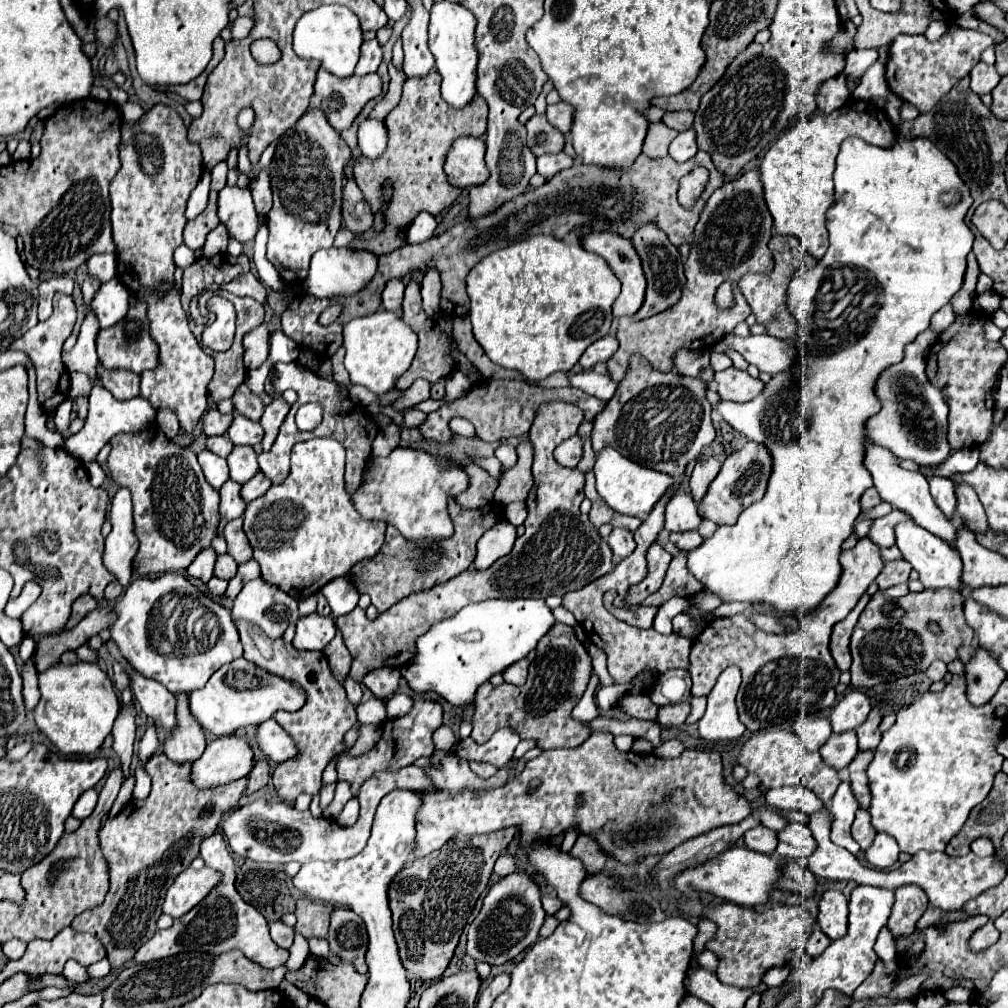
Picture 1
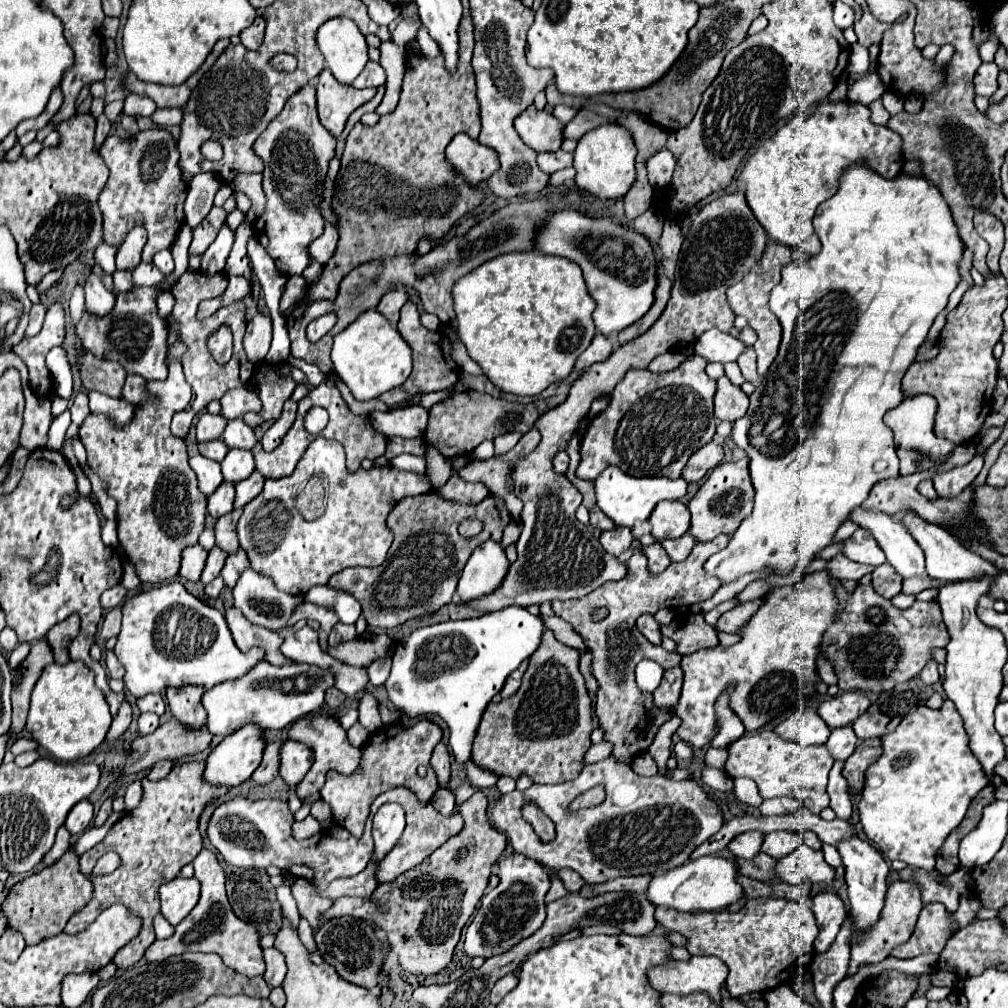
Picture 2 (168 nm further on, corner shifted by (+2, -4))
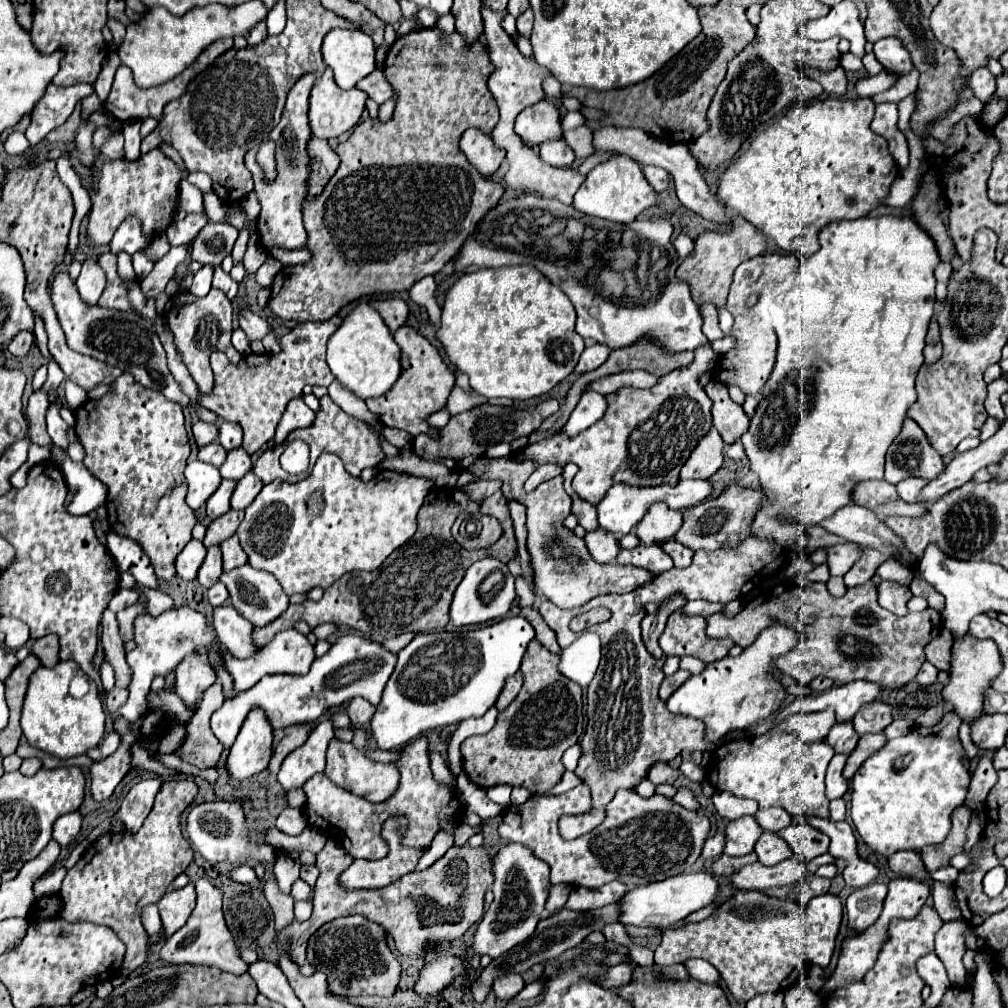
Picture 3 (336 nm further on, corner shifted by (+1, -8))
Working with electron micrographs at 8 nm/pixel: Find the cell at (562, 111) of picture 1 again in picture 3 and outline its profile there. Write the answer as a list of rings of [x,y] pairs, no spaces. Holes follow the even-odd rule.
[[[599,127],[599,131],[595,131],[595,135],[593,135],[593,147],[597,151],[619,151],[619,153],[629,155],[631,159],[639,161],[641,165],[663,167],[675,179],[677,197],[685,207],[693,209],[695,213],[703,215],[705,219],[709,219],[709,221],[713,221],[717,225],[729,225],[731,217],[727,215],[725,207],[717,201],[717,197],[713,197],[709,193],[707,183],[701,177],[701,171],[697,167],[697,161],[691,157],[691,153],[689,153],[685,143],[663,143],[663,141],[653,139],[651,135],[647,135],[645,131],[639,131],[635,127],[627,127],[627,129],[625,127]]]

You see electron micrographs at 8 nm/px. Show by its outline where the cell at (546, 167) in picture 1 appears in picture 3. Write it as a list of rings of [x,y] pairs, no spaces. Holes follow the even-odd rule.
[[[547,141],[539,147],[539,155],[541,159],[547,163],[547,165],[553,165],[553,167],[559,167],[559,169],[565,169],[565,167],[571,167],[573,161],[575,161],[575,153],[573,149],[563,141]]]

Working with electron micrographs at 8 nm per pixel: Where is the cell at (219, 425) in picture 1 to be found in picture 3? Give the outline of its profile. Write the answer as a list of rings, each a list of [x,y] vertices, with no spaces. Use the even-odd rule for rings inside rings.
[[[197,421],[197,423],[193,425],[193,435],[195,435],[197,445],[203,447],[203,445],[209,445],[209,443],[213,443],[213,441],[217,439],[217,435],[219,435],[219,427],[213,425],[213,423]]]

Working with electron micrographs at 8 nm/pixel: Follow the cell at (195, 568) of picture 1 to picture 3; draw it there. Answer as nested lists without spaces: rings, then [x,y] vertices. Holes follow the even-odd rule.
[[[191,539],[185,545],[185,549],[179,553],[177,561],[175,561],[177,575],[181,579],[185,579],[185,581],[193,581],[197,571],[199,571],[199,567],[201,567],[201,563],[203,563],[203,559],[205,559],[205,551],[207,549],[205,549],[205,545],[201,541]]]

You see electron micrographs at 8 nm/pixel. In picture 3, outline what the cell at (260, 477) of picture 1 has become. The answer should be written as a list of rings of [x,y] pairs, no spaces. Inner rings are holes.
[[[247,473],[241,481],[237,481],[237,487],[231,497],[231,509],[249,507],[249,503],[259,495],[261,487],[263,487],[263,481],[259,477],[255,477],[253,473]]]

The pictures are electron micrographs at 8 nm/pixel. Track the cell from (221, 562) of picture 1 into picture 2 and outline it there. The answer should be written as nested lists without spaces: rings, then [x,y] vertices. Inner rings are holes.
[[[212,547],[210,553],[208,553],[208,559],[206,559],[206,567],[202,571],[202,577],[200,581],[204,585],[208,585],[212,579],[216,579],[224,567],[224,559],[226,559],[226,551],[222,551],[220,547]]]

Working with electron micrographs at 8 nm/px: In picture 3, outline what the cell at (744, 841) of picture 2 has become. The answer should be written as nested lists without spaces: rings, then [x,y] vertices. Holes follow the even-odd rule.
[[[741,817],[727,825],[727,843],[723,853],[731,857],[741,857],[753,851],[757,839],[763,835],[763,829],[755,821],[755,817]]]

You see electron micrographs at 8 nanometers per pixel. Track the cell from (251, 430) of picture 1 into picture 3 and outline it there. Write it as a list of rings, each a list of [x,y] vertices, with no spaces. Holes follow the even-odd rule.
[[[223,421],[221,427],[219,427],[219,443],[231,451],[231,449],[237,449],[243,445],[243,429],[237,425],[237,423],[229,423],[229,421]]]

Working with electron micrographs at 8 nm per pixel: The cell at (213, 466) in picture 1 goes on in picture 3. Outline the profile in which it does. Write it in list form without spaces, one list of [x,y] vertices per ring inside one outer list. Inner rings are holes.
[[[189,461],[185,467],[185,477],[189,483],[189,493],[187,493],[187,503],[193,509],[199,509],[205,505],[205,501],[217,491],[221,483],[219,469],[213,465],[207,465],[203,461]]]

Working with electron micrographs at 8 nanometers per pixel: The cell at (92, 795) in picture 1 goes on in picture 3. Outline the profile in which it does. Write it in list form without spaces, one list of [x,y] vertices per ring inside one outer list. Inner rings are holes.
[[[79,811],[59,817],[57,823],[53,825],[53,839],[59,845],[69,845],[81,831],[81,823],[83,823],[83,815]]]

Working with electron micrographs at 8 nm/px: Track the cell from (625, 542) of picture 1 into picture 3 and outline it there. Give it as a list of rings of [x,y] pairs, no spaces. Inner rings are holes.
[[[595,529],[585,535],[585,545],[597,563],[615,563],[621,547],[615,535],[603,529]]]

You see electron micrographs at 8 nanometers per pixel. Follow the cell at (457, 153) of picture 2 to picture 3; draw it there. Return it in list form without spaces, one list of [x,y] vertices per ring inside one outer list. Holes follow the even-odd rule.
[[[467,129],[459,147],[483,177],[491,177],[505,159],[505,151],[495,147],[493,139],[477,129]]]

